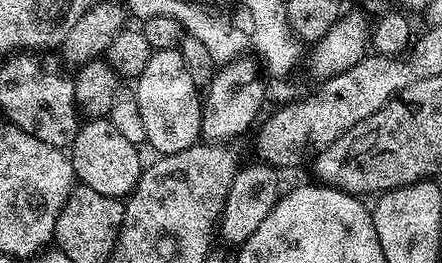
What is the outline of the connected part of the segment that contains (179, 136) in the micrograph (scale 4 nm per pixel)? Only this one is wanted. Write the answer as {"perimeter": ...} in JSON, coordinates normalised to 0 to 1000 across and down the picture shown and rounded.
{"perimeter":[[[405,194],[346,198],[299,342],[317,399],[317,449],[326,456],[330,544],[348,555],[357,589],[407,582],[450,540],[459,365],[425,281],[425,247],[416,247],[416,217]]]}

